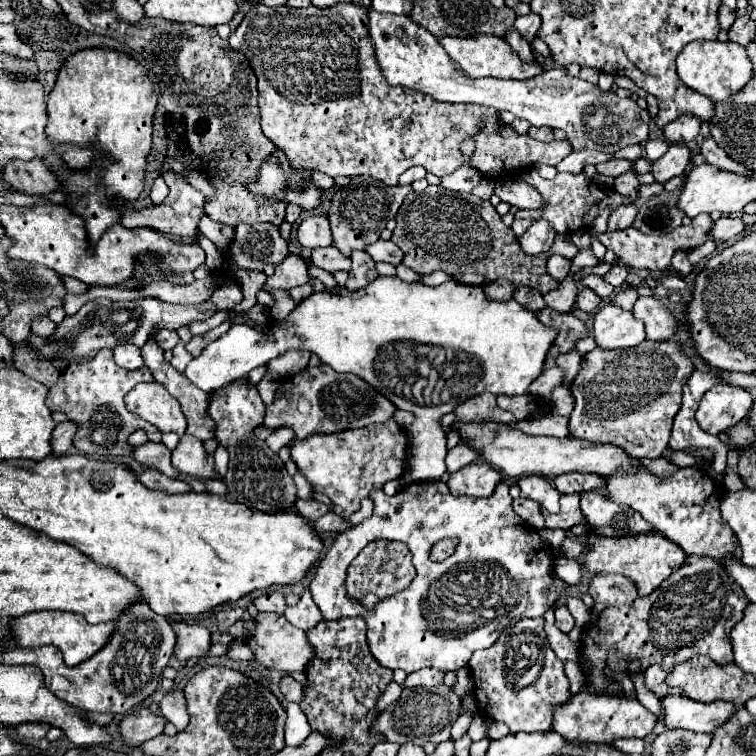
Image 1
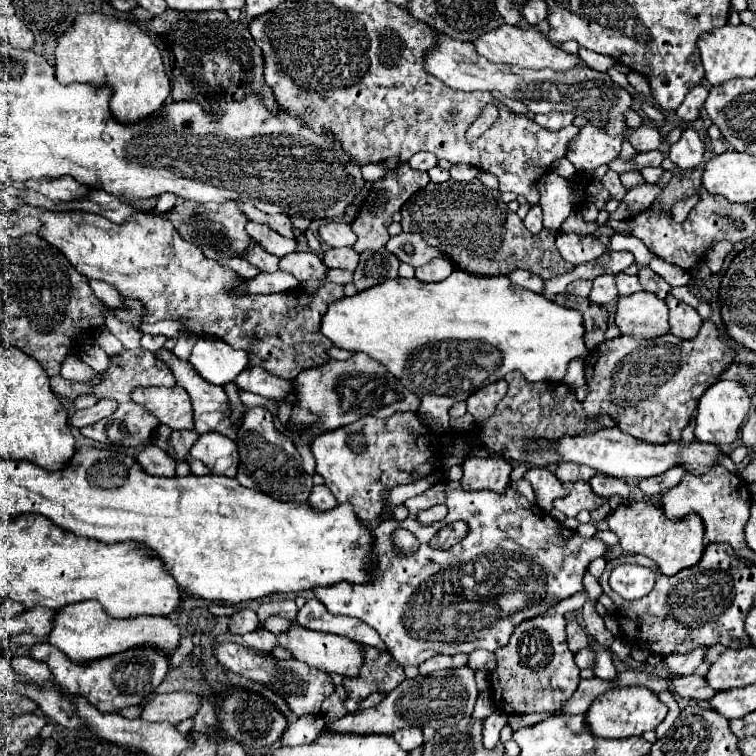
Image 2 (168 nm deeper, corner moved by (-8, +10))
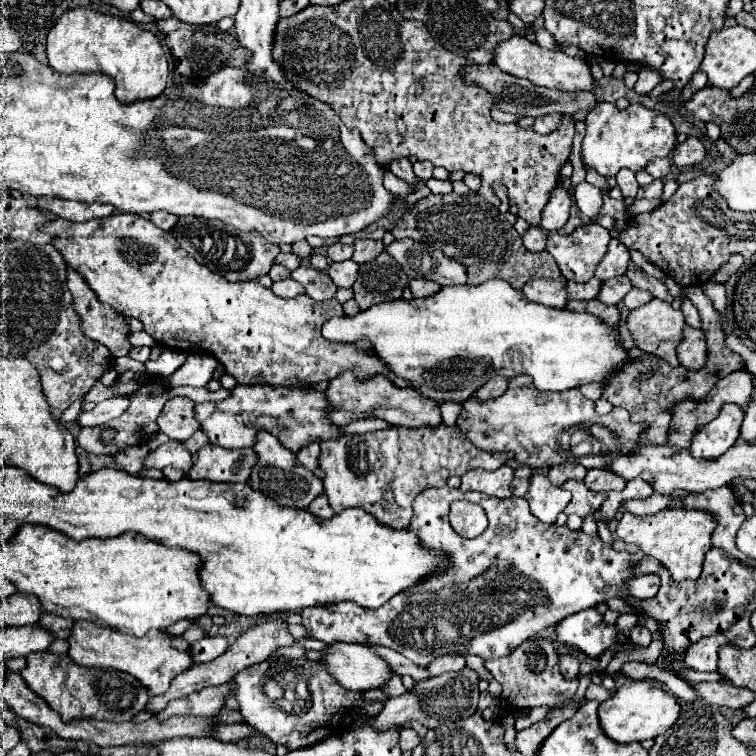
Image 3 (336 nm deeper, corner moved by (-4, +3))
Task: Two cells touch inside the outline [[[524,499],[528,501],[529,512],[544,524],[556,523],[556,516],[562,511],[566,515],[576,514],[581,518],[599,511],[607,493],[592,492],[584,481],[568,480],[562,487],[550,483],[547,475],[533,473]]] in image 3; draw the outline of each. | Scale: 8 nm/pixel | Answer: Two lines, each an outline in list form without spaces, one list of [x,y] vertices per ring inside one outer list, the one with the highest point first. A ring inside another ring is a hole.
[[[533,473],[524,499],[528,501],[529,512],[544,524],[556,523],[560,514],[571,500],[571,493],[550,483],[547,475]]]
[[[574,479],[564,482],[562,488],[571,493],[570,503],[563,510],[566,515],[576,514],[581,518],[585,518],[589,514],[599,511],[607,497],[607,493],[592,492],[584,485],[584,481]]]

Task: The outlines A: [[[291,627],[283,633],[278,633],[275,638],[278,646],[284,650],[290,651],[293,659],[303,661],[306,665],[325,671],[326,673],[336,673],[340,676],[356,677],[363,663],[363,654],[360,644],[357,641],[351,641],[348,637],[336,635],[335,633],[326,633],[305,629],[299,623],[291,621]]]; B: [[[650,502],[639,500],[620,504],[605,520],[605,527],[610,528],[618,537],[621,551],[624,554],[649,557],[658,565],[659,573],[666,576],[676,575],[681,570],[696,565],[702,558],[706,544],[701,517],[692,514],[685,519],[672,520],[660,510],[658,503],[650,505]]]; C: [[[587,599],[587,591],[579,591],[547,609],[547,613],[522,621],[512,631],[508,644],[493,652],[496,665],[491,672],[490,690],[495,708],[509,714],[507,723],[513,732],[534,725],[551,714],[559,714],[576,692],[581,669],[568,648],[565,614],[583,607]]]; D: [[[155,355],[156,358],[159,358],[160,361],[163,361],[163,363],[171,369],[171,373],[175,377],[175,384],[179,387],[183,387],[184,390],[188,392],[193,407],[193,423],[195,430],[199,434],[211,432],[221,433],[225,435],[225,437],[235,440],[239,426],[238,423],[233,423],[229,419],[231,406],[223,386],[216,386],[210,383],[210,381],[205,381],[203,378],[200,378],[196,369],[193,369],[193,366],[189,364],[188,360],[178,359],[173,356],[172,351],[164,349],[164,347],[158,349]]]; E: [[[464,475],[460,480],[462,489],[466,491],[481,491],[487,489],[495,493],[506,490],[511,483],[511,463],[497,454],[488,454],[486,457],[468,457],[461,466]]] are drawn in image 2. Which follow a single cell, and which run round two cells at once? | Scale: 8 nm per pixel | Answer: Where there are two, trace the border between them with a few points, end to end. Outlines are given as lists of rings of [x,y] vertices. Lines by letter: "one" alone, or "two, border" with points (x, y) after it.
A: one
B: one
C: two, border (509, 714), (542, 712), (550, 714)
D: one
E: one

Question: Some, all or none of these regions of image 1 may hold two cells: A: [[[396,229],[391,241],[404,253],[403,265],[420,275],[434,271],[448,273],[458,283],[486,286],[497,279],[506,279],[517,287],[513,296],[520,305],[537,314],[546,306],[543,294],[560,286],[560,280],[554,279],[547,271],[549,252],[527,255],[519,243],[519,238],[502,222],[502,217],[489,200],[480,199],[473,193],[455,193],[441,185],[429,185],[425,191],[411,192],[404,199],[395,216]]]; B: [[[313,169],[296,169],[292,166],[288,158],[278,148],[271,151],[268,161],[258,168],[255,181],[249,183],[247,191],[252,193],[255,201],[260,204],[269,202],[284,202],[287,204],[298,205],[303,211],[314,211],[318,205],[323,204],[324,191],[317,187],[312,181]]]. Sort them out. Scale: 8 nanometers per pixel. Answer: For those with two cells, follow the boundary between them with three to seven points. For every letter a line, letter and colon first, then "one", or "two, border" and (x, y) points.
A: two, border (517, 288), (525, 285), (531, 286), (542, 294)
B: one

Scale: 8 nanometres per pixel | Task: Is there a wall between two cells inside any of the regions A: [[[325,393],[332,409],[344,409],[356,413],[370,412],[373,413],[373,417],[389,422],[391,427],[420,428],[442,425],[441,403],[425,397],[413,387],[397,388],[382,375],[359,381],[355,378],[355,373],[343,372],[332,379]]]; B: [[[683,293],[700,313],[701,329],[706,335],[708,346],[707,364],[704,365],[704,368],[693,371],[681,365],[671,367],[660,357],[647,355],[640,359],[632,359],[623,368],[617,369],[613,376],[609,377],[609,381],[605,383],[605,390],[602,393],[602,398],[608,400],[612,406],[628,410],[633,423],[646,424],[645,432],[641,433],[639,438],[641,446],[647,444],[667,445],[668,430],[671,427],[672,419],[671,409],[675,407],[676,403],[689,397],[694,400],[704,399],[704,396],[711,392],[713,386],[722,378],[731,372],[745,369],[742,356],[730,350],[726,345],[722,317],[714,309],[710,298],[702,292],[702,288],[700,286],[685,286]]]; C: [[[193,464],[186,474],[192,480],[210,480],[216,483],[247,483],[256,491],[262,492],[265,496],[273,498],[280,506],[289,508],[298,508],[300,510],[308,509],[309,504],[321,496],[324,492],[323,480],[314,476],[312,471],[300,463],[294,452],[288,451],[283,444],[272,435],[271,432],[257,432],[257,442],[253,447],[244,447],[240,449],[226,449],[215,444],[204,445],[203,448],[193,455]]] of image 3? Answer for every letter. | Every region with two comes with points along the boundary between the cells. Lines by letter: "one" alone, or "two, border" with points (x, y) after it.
A: one
B: one
C: two, border (253, 446), (256, 453), (256, 464), (248, 476), (248, 482)

